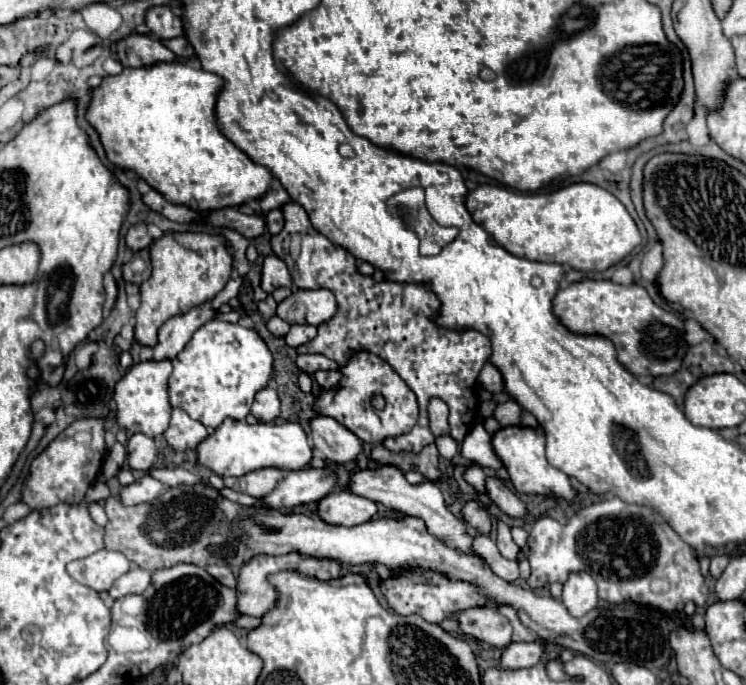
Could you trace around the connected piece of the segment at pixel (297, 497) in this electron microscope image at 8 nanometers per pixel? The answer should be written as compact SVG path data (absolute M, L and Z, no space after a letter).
M302 469L292 471L286 479L274 489L274 493L266 495L266 507L270 509L290 509L300 503L314 503L326 497L338 483L338 477L332 469Z

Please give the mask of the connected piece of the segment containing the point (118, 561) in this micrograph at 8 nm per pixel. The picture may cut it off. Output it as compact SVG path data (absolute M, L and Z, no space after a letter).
M100 549L98 553L68 563L68 573L82 585L90 585L92 589L108 591L112 583L130 569L130 561L124 553Z

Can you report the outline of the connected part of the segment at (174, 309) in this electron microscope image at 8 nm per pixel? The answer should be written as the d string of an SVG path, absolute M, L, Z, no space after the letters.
M164 233L150 245L150 259L152 275L140 285L142 305L136 311L136 341L152 347L164 321L210 301L224 289L232 273L232 253L224 235Z

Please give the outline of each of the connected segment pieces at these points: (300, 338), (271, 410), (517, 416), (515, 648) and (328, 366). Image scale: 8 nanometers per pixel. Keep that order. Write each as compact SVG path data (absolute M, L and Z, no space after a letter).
M292 325L292 329L288 331L288 335L284 339L290 347L300 347L314 337L316 337L316 327L314 325Z
M264 387L262 391L256 393L254 405L252 405L252 415L258 421L276 421L280 415L280 399L276 389Z
M510 399L506 403L500 403L494 411L494 417L500 421L502 427L508 427L508 425L520 425L522 421L522 407Z
M540 641L532 643L512 643L506 647L502 655L502 667L506 669L522 669L522 667L534 667L540 657L544 655L546 647Z
M302 354L298 355L298 367L306 373L316 373L318 370L335 370L338 365L331 359L320 354Z

